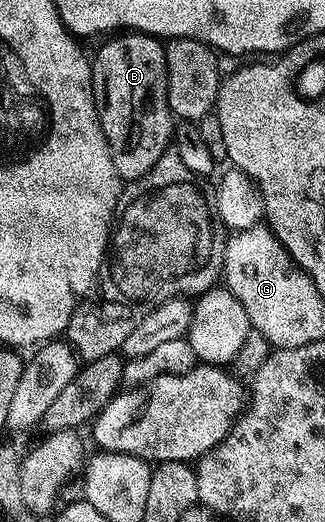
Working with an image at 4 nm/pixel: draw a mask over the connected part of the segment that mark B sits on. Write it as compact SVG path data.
M116 34L104 42L96 56L94 52L92 60L92 97L96 100L96 113L112 155L114 170L118 170L121 181L127 182L150 171L154 162L169 151L174 136L174 117L168 105L164 44L155 36L143 34Z

